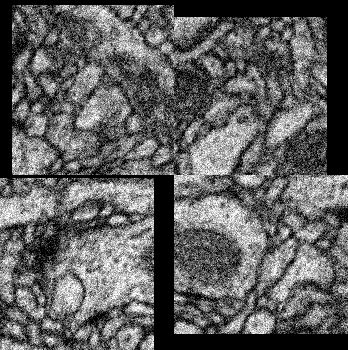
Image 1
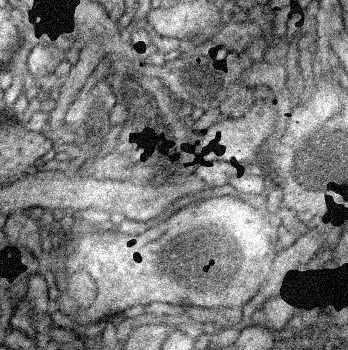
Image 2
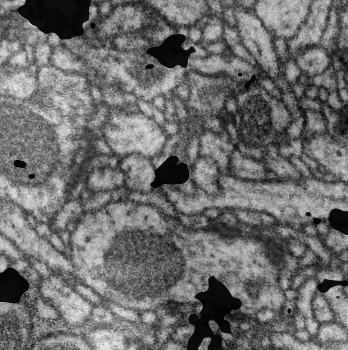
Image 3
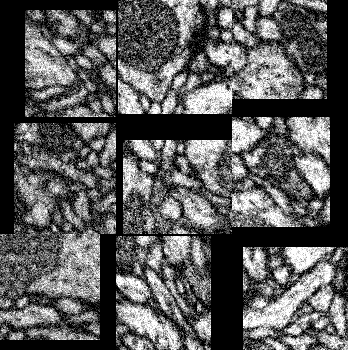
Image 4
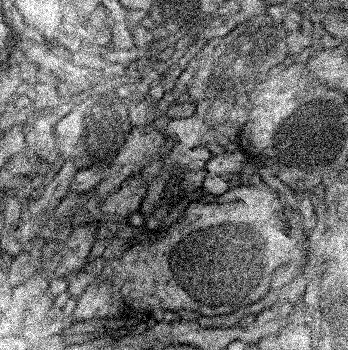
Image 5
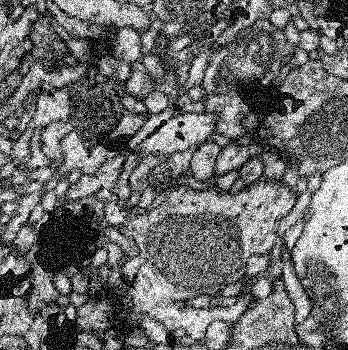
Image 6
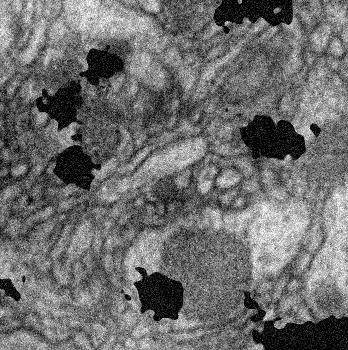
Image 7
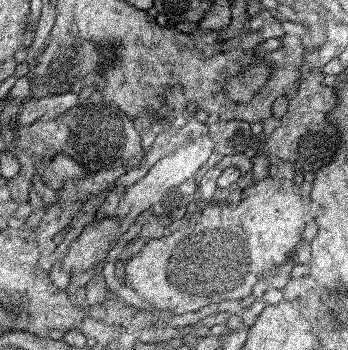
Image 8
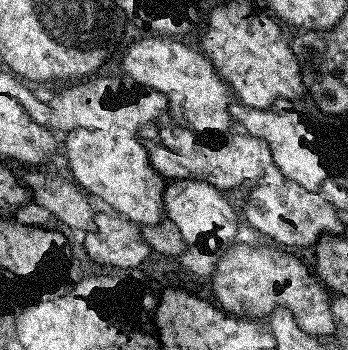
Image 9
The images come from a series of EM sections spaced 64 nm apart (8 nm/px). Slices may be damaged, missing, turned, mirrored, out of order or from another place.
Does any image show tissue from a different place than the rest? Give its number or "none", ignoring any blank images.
9

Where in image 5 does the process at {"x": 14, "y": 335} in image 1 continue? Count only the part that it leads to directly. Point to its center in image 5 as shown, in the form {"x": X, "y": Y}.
{"x": 42, "y": 302}

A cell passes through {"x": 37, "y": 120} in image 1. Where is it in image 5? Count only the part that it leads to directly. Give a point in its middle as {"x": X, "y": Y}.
{"x": 42, "y": 138}

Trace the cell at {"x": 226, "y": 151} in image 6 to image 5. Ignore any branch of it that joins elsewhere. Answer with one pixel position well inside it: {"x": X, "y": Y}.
{"x": 231, "y": 161}

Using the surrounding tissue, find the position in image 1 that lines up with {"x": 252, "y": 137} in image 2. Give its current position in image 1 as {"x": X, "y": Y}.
{"x": 232, "y": 147}

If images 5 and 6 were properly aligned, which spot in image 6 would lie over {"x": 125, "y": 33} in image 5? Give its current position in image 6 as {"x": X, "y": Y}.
{"x": 130, "y": 27}

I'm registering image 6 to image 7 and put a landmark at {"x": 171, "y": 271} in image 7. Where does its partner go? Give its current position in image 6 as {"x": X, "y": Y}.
{"x": 159, "y": 251}

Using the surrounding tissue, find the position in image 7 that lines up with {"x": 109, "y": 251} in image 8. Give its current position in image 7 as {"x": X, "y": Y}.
{"x": 104, "y": 239}

